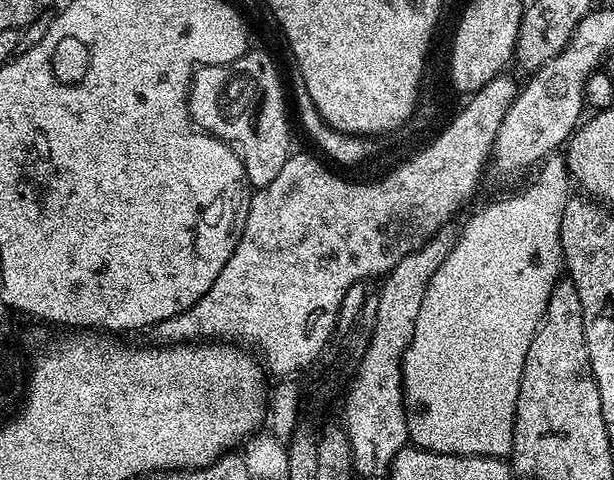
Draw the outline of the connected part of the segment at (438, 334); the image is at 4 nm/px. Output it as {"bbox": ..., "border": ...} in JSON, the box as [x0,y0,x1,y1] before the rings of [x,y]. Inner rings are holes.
{"bbox":[401,151,571,458],"border":[[[554,151],[545,158],[540,166],[541,178],[526,191],[522,197],[505,197],[502,201],[493,201],[486,209],[481,209],[456,234],[453,249],[443,259],[443,263],[429,280],[429,286],[423,299],[423,307],[419,311],[419,319],[415,323],[415,335],[409,340],[405,357],[401,361],[401,384],[405,387],[405,404],[408,409],[409,440],[416,448],[429,449],[432,453],[455,453],[475,457],[508,458],[513,452],[513,420],[517,414],[517,396],[521,386],[521,372],[527,359],[527,351],[531,347],[531,339],[541,326],[545,317],[545,308],[549,296],[563,273],[561,256],[561,220],[570,192],[571,178],[567,168],[564,152]]]}

